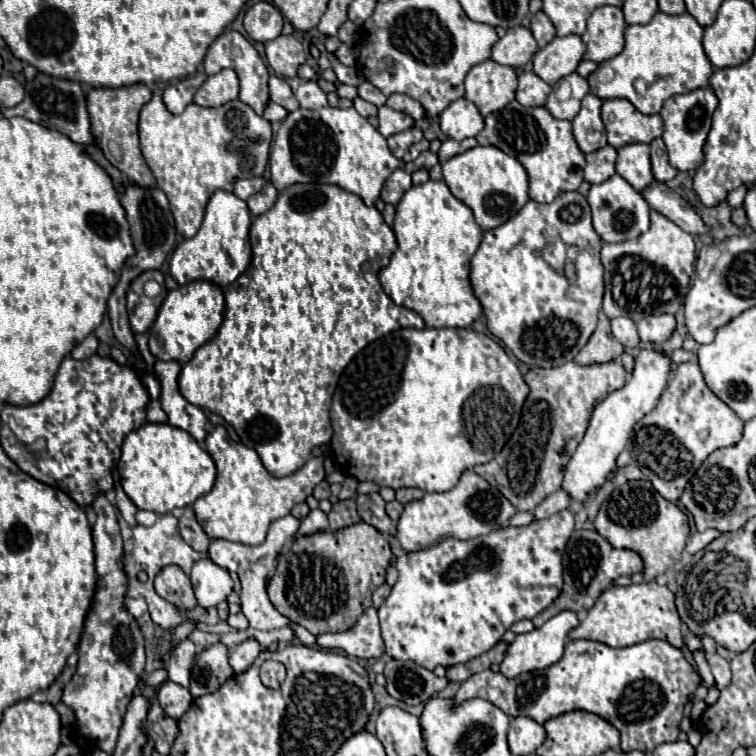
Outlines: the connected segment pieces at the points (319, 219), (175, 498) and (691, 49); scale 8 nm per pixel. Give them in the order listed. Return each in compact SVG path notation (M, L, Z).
M308 183L308 185L290 185L284 189L270 211L258 215L250 227L250 243L252 243L252 265L244 275L240 275L232 285L224 289L226 295L226 315L224 323L218 329L216 337L210 339L206 345L202 345L194 357L182 367L182 373L178 377L180 393L196 407L208 409L212 413L218 413L228 425L234 427L238 437L246 447L256 449L260 455L264 467L270 473L276 473L276 477L284 477L288 473L294 473L304 465L304 461L310 457L310 451L314 447L320 447L330 441L332 437L332 423L330 423L330 403L332 393L338 385L338 379L344 371L344 367L372 341L388 335L390 331L396 331L400 327L414 327L424 329L424 321L418 313L396 305L382 289L378 281L378 271L388 265L390 255L396 249L396 237L392 229L382 219L382 213L376 207L366 207L360 197L354 193L344 191L338 185L324 185L324 183Z
M144 423L140 429L128 433L116 469L120 485L132 503L138 509L154 513L168 513L174 507L192 505L212 489L216 479L212 457L202 451L188 433L168 423Z
M658 11L646 25L628 25L624 51L602 61L598 69L588 75L590 93L602 101L628 99L646 115L660 113L668 97L708 87L714 67L702 49L702 33L704 29L690 13L666 15Z

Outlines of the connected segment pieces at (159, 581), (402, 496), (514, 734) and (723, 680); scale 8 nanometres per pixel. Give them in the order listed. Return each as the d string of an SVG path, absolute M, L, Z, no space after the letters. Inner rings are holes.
M178 565L164 567L154 579L154 587L160 597L170 601L180 611L192 611L196 607L190 579Z
M398 489L398 491L396 491L396 499L398 499L402 505L406 505L408 501L420 499L422 495L424 495L422 489Z
M516 717L510 721L508 745L512 755L530 755L546 741L546 731L542 725L528 717Z
M706 653L706 659L708 659L708 665L712 669L712 675L716 679L718 689L724 689L732 677L730 675L730 661L718 653Z

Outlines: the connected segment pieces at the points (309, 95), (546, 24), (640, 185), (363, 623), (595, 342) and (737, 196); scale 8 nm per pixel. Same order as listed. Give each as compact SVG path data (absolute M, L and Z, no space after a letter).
M306 81L298 87L296 91L296 99L300 103L302 109L320 109L320 107L328 107L326 101L326 93L318 87L316 81Z
M538 11L538 13L532 15L530 31L532 31L532 35L534 35L534 39L536 39L536 43L538 43L540 49L544 45L548 45L556 37L556 27L552 25L552 21L542 11Z
M632 143L618 149L616 173L626 179L636 191L644 191L652 181L652 167L650 167L650 145L646 143Z
M374 607L366 609L352 629L344 633L320 635L316 641L324 649L342 649L350 657L360 659L378 659L384 653L384 641L380 637L380 625Z
M604 313L598 315L598 327L592 333L586 347L580 349L580 353L574 357L580 365L592 365L592 363L606 363L612 359L618 359L624 353L624 347L616 337L610 333L610 321Z
M742 185L742 187L734 189L734 191L730 191L728 197L726 197L726 203L728 203L730 207L742 207L742 201L744 201L744 193L746 193L746 189L748 189L748 185Z

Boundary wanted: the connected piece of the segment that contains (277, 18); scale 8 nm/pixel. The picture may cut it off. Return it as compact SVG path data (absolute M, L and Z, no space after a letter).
M264 1L252 5L244 15L244 29L246 29L248 37L254 41L260 41L260 43L266 43L266 41L278 37L282 31L282 23L284 23L284 19L282 19L280 11L272 3L264 3Z

